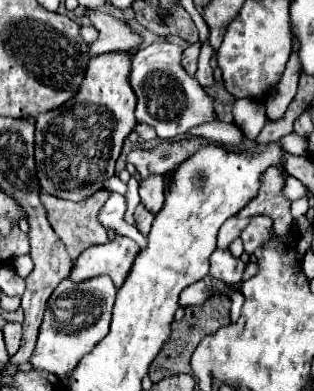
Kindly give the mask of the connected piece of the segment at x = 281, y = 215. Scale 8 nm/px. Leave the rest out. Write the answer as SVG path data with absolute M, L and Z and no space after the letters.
M268 169L262 177L260 193L238 213L238 217L254 217L254 215L268 215L274 223L274 231L284 235L292 227L290 203L284 199L284 175L278 169Z

